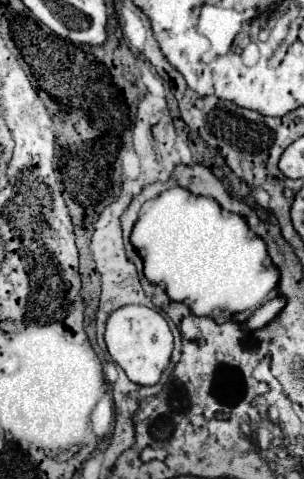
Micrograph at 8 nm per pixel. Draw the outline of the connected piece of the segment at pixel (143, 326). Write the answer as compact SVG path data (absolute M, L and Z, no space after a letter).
M124 306L108 316L104 342L112 360L126 372L126 376L142 386L152 386L160 380L162 370L170 362L172 332L168 322L148 306Z

